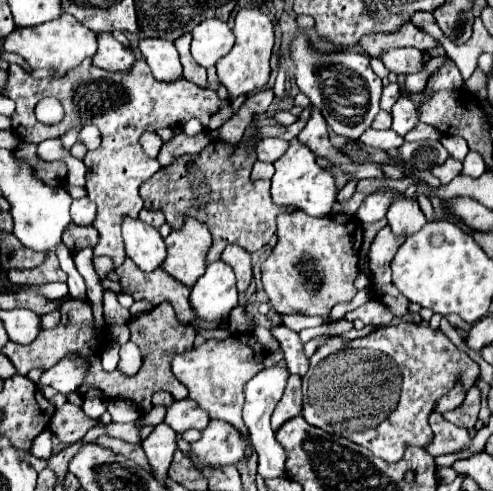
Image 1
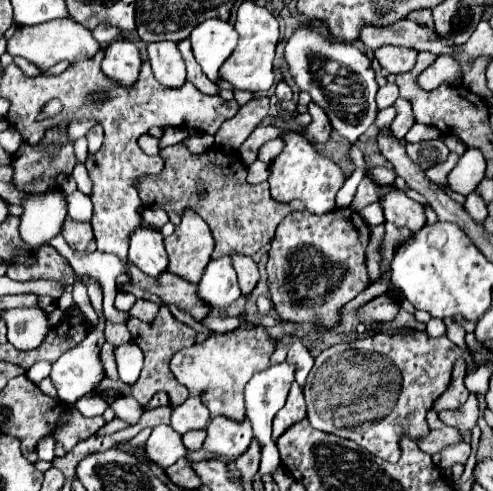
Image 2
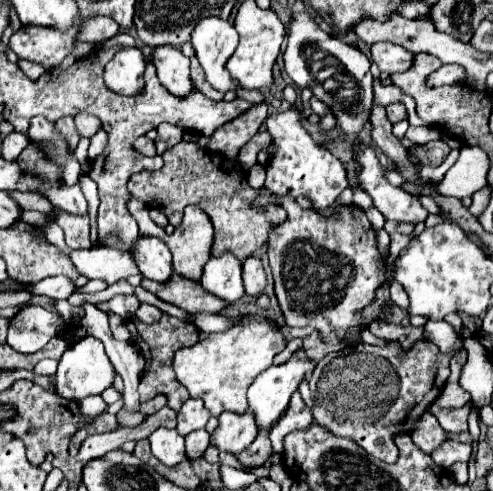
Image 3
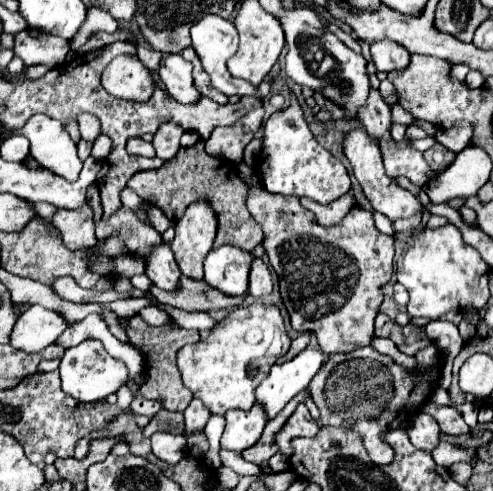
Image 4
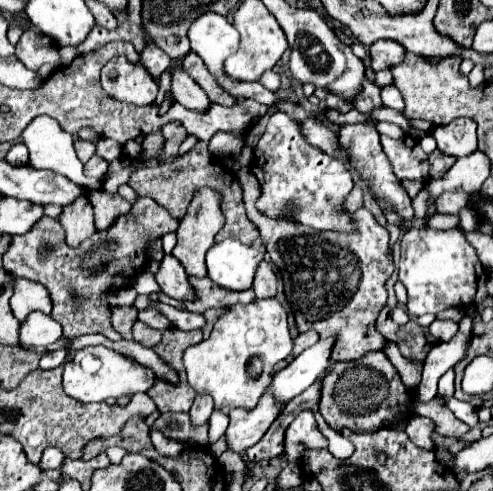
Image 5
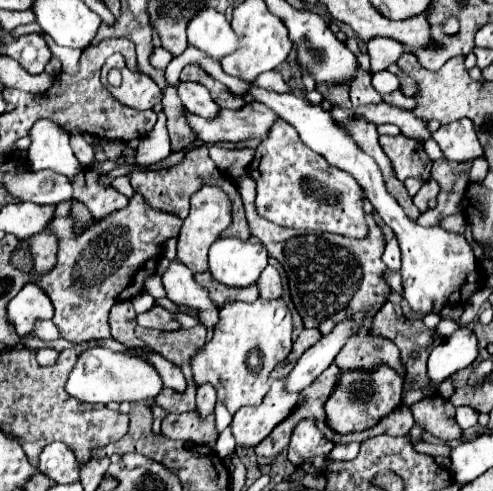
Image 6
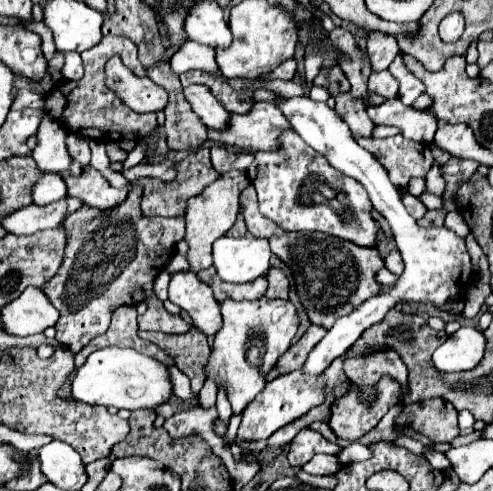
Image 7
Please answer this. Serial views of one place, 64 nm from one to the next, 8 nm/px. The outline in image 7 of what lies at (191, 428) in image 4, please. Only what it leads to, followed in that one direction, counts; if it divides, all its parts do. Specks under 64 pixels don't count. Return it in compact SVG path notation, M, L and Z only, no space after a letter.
M206 380L200 394L198 394L198 402L202 408L212 408L216 404L216 392L218 392L218 386L216 382L212 380Z

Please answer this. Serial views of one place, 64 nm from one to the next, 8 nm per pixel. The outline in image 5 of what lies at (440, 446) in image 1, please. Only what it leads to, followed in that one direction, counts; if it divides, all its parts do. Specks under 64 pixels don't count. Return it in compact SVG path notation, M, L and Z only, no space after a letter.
M412 416L408 426L406 426L406 434L408 438L418 446L418 448L424 448L424 450L434 450L434 440L432 440L432 434L434 434L434 424L432 420L428 420L426 416Z

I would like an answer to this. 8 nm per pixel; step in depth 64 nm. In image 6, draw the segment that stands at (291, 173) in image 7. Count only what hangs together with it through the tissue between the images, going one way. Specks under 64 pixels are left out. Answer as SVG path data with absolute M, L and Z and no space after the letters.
M278 118L272 124L266 140L256 148L248 174L258 182L256 210L266 220L288 228L334 232L350 238L368 234L358 182L348 172L328 164L324 156L312 152L286 120Z

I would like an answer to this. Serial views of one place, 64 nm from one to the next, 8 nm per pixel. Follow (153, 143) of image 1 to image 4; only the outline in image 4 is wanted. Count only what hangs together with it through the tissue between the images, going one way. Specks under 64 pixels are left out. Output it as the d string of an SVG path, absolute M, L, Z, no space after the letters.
M132 138L132 140L128 140L126 150L128 150L130 154L136 154L136 156L146 156L146 158L154 158L154 156L156 156L152 142L146 142L146 140L142 140L142 138Z

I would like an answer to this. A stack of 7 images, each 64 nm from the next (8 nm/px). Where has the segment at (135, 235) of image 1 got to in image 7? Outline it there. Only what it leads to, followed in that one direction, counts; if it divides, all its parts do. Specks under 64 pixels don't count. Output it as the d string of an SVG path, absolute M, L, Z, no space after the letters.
M174 272L168 286L170 300L192 316L192 324L206 336L214 336L222 326L220 304L214 300L210 286L200 282L192 272Z

